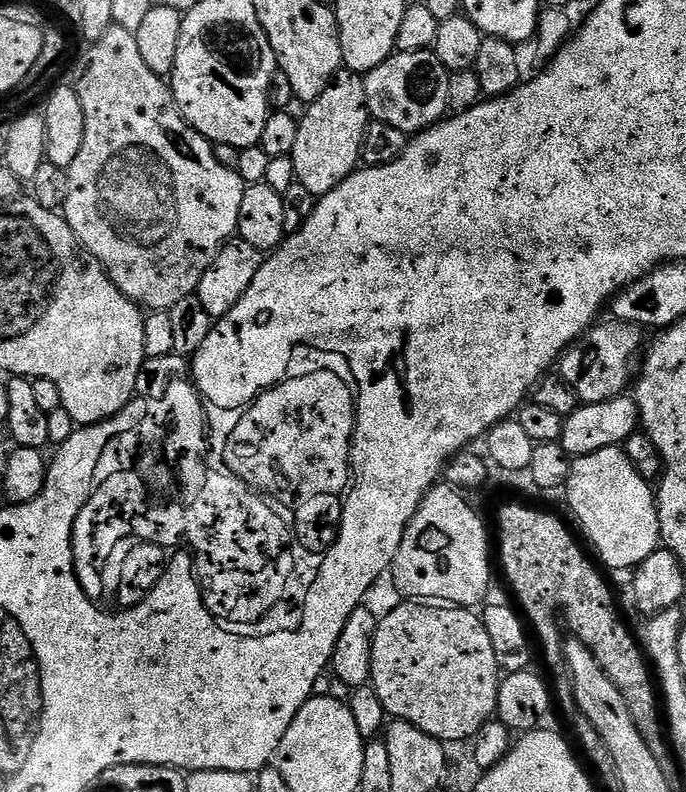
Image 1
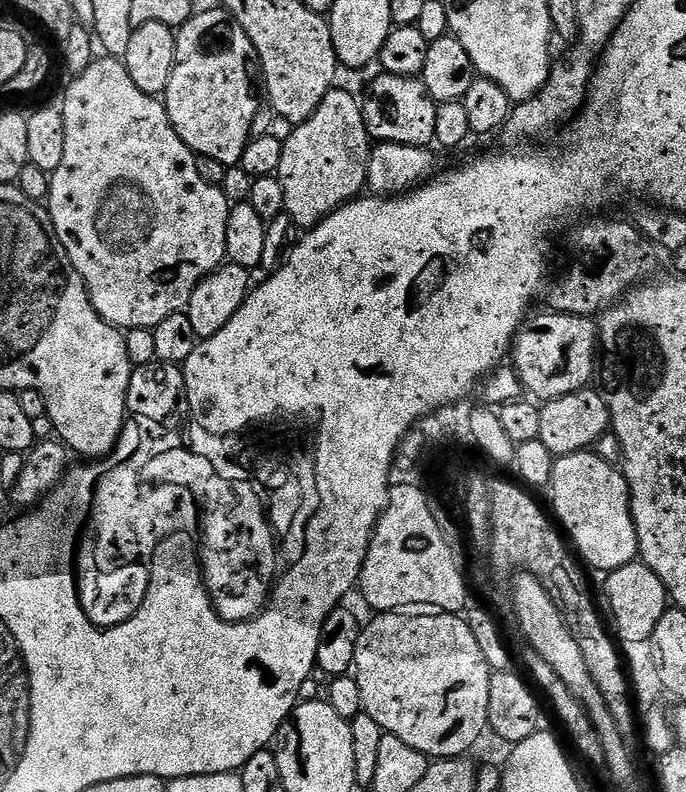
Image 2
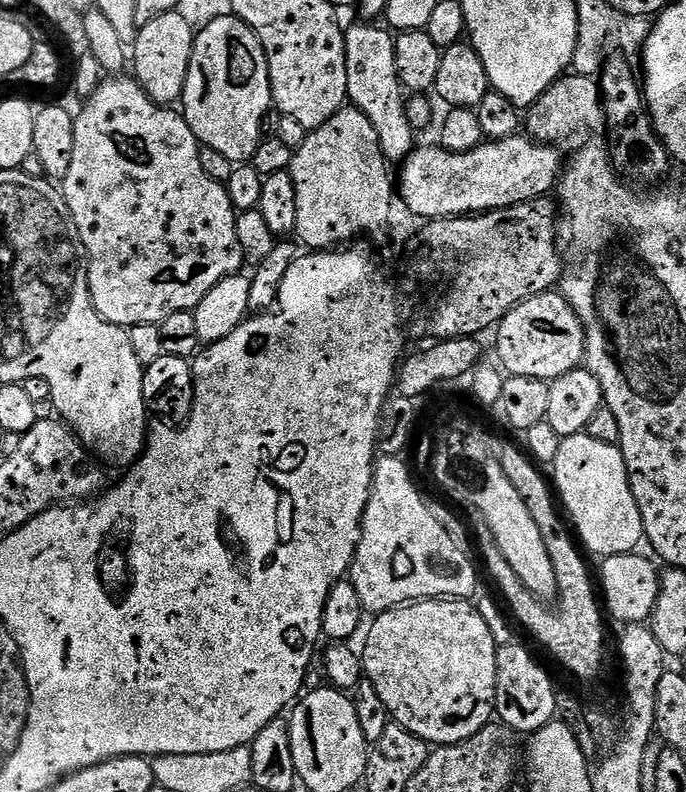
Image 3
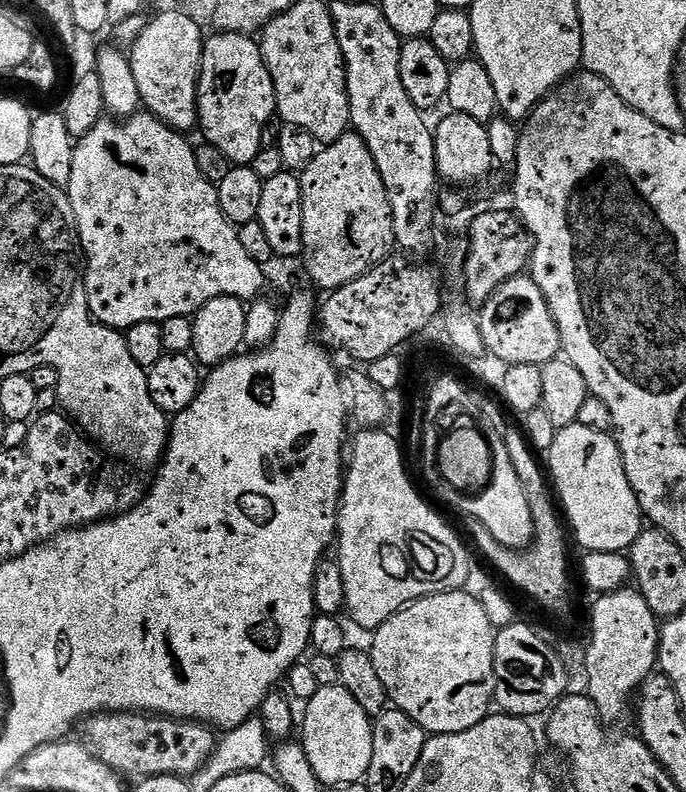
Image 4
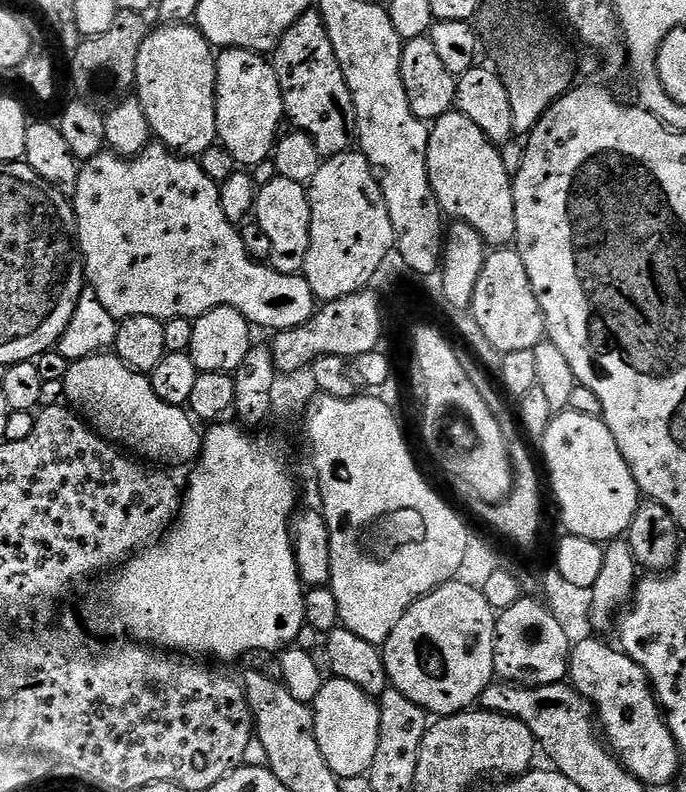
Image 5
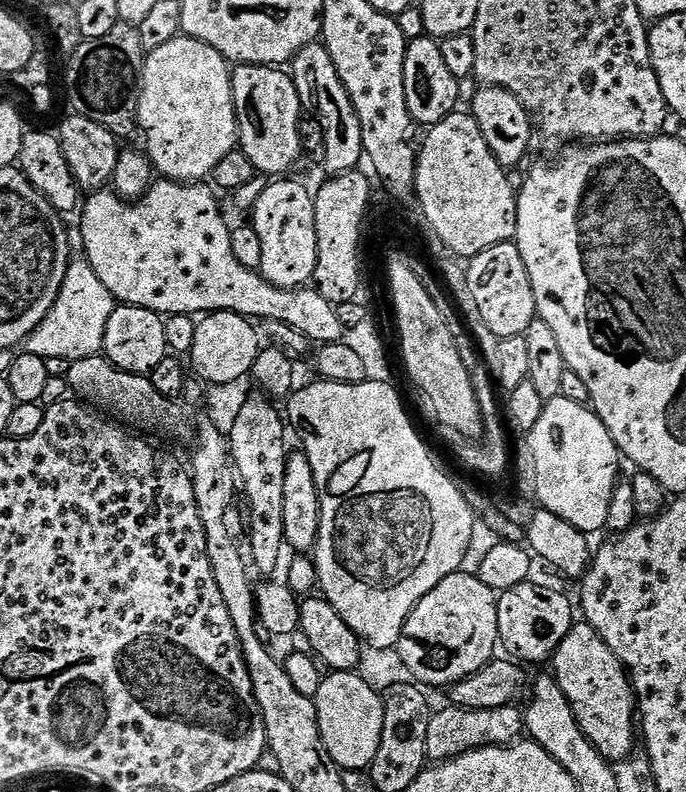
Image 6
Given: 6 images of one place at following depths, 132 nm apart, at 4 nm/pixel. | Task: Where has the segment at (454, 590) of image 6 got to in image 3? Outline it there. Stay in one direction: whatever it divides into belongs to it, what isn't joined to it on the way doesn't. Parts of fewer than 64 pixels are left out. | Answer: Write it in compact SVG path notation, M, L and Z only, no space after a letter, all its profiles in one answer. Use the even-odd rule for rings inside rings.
M433 598L430 600L417 600L410 604L405 604L399 608L392 608L388 612L379 613L376 620L368 628L368 637L364 640L364 650L362 649L363 675L366 680L373 684L374 690L378 692L378 697L385 703L389 717L395 723L402 725L410 734L418 738L427 740L429 745L443 746L446 744L461 744L478 730L482 730L494 716L496 706L496 649L494 634L490 634L490 626L486 626L486 621L482 619L482 614L464 598Z

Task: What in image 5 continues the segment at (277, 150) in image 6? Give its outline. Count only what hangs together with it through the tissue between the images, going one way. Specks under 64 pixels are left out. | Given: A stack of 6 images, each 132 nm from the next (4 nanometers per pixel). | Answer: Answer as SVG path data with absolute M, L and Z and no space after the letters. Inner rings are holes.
M223 49L216 58L216 139L234 154L237 165L250 170L269 159L278 141L276 131L285 120L283 94L273 65L258 52Z

